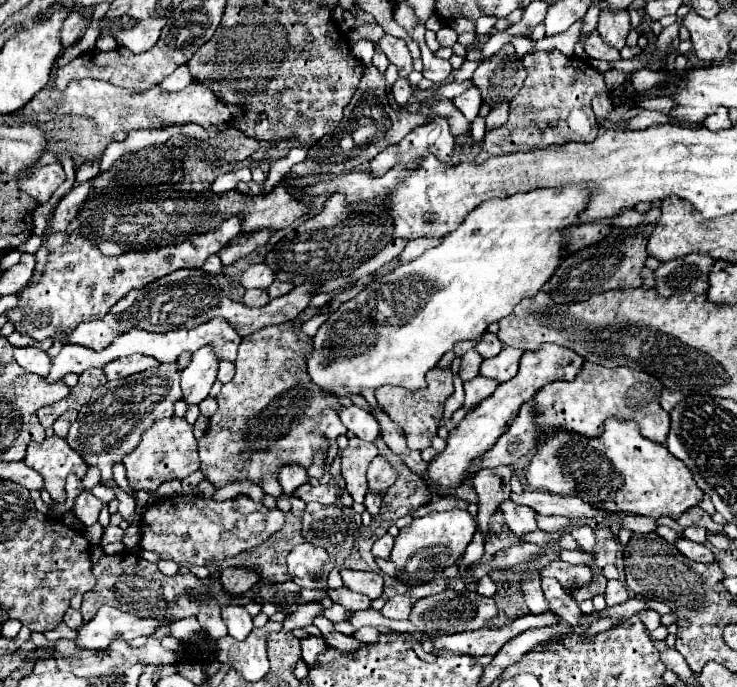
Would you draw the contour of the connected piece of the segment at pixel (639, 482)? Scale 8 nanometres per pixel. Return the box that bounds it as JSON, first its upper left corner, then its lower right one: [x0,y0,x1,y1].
[526,418,704,518]

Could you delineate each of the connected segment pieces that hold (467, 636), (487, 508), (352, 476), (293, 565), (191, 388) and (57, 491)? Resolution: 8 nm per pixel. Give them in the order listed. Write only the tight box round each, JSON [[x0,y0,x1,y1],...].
[[434,612,560,656],[472,466,512,534],[340,436,378,504],[288,542,336,590],[182,346,218,404],[24,436,88,502]]

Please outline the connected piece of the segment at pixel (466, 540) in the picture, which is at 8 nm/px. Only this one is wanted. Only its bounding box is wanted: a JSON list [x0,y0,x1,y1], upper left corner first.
[390,510,476,584]

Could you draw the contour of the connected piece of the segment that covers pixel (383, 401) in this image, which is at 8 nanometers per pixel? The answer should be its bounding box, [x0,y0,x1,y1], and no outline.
[376,366,454,450]

